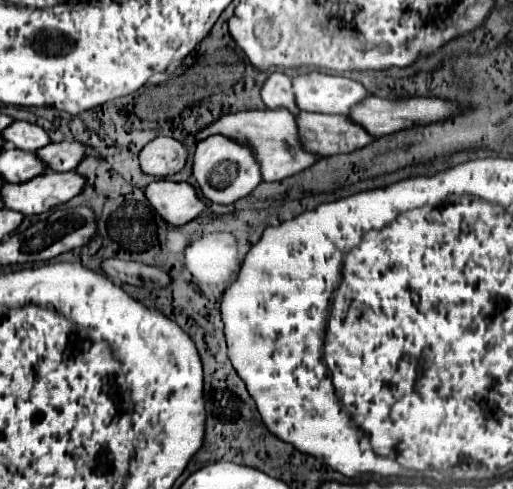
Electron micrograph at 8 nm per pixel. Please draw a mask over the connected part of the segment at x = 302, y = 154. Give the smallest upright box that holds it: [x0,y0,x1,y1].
[196,109,318,181]

